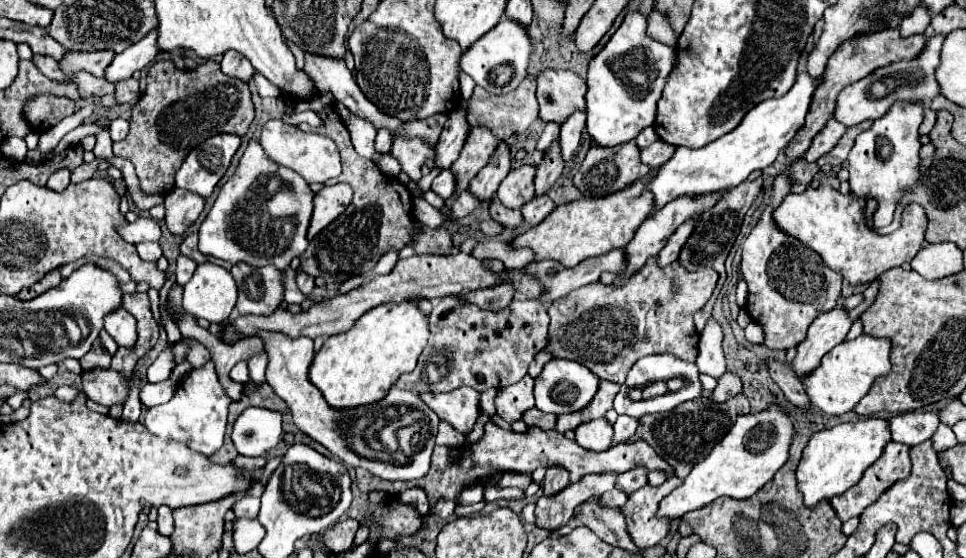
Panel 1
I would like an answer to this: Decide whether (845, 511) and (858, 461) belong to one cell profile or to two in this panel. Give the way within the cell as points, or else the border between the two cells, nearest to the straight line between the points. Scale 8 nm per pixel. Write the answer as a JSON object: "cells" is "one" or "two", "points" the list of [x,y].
{"cells":"two","points":[[829,500],[844,494],[855,484],[858,484],[859,480],[863,477],[864,471],[881,457],[885,446],[892,441]]}

